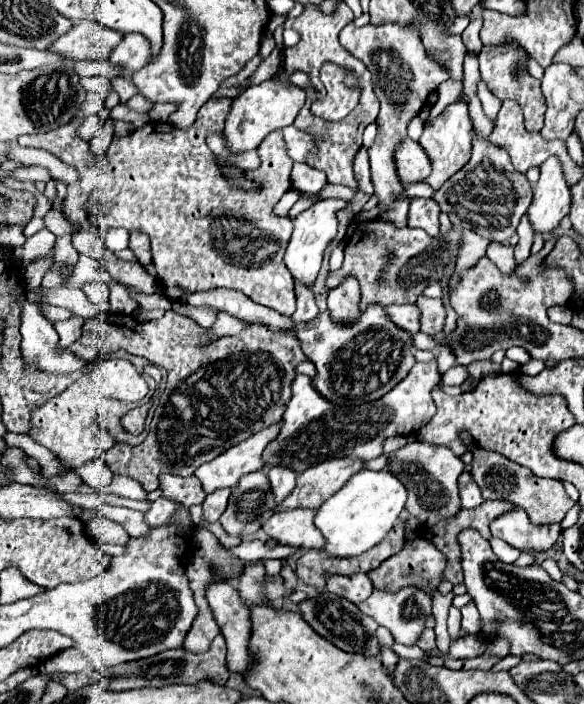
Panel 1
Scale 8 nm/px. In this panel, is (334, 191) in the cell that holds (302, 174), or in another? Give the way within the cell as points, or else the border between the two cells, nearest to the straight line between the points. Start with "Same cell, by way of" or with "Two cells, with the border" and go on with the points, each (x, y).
Two cells, with the border (299, 192), (306, 192), (308, 193), (308, 195), (318, 194), (328, 183)

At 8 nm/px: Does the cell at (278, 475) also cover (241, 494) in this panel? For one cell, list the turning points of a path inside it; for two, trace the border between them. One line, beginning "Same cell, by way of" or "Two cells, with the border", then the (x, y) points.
Two cells, with the border (266, 471), (269, 477), (269, 482), (271, 483), (273, 494), (275, 495), (275, 500), (278, 503)

